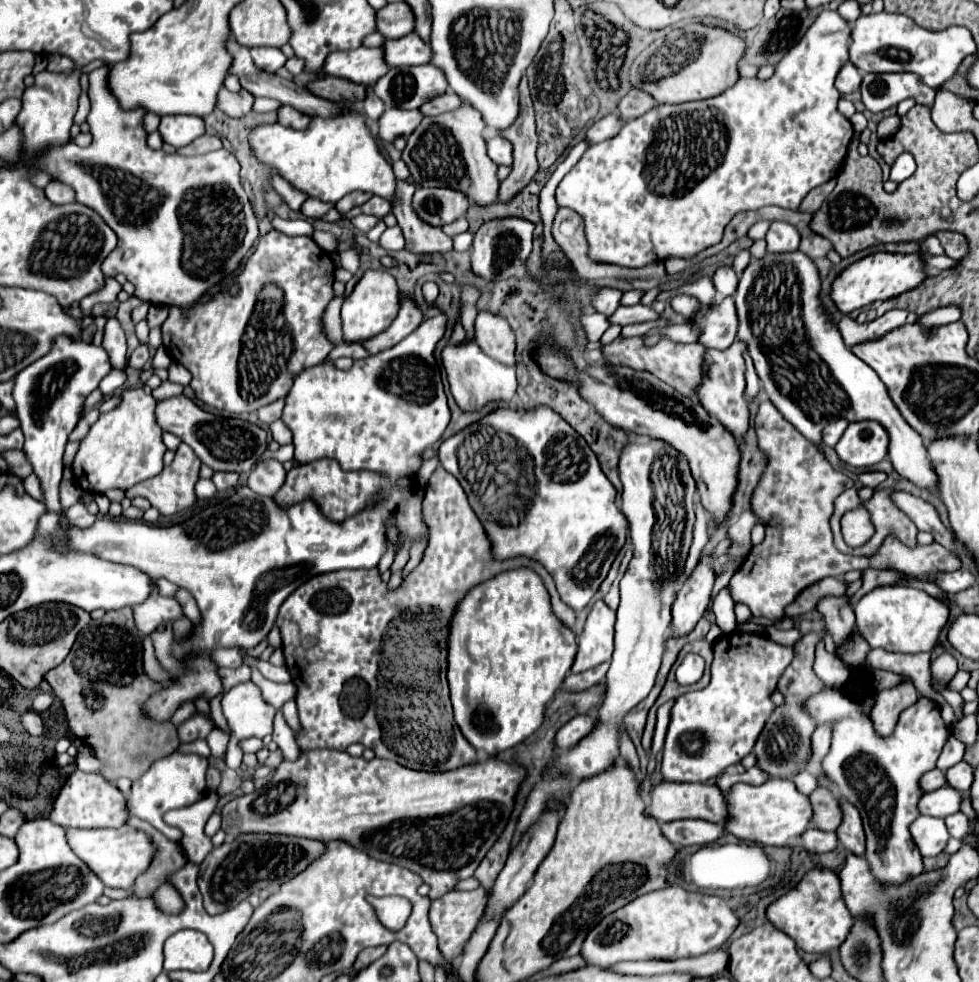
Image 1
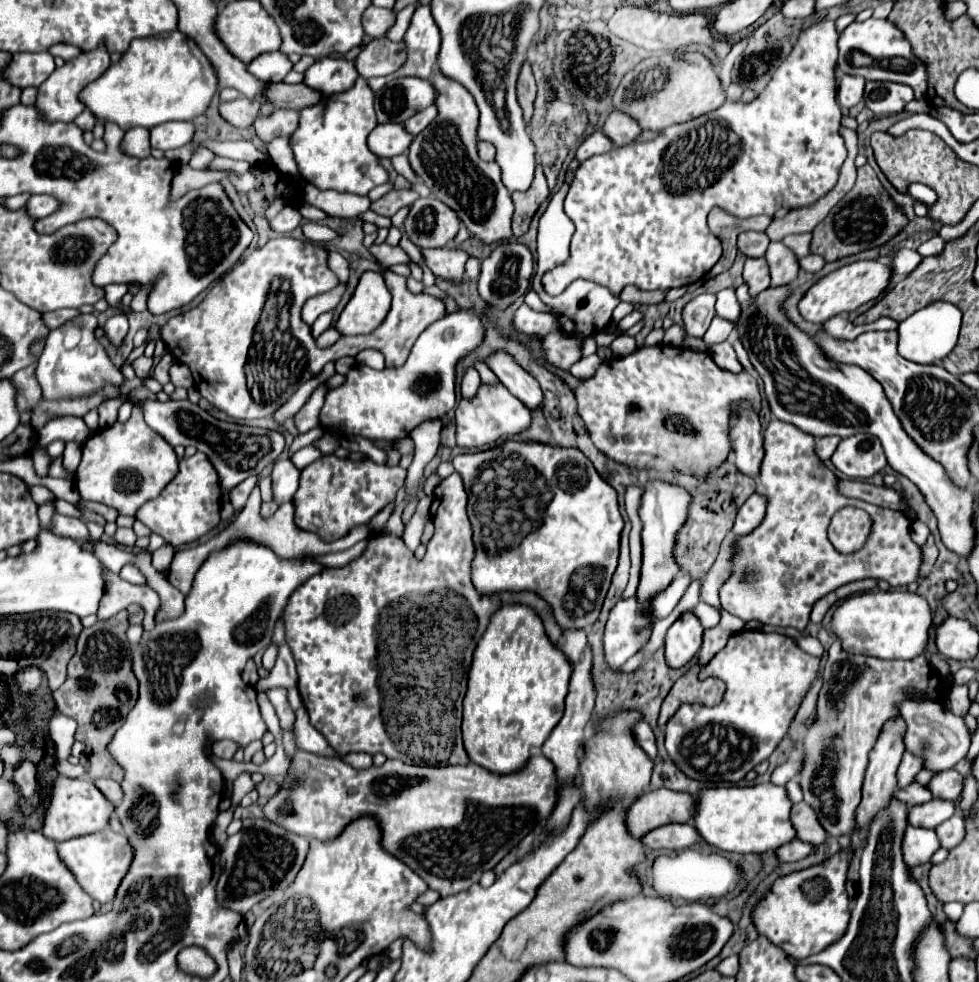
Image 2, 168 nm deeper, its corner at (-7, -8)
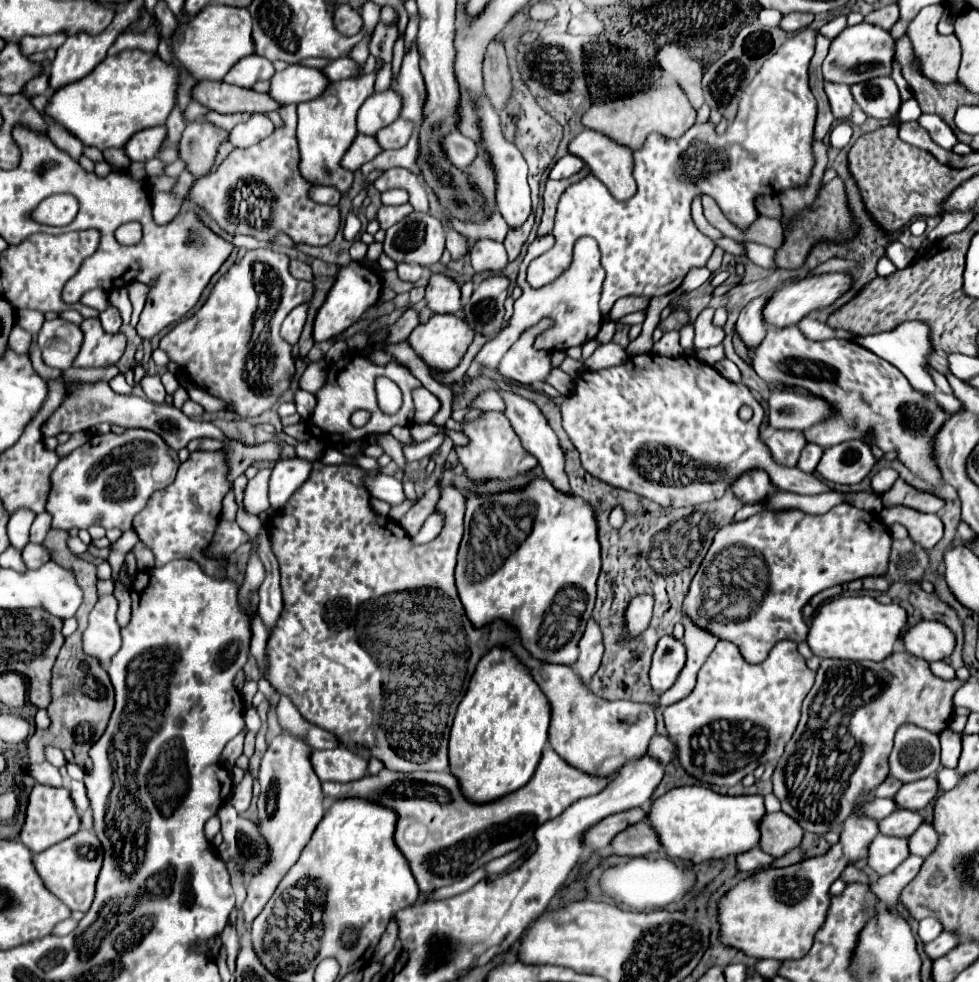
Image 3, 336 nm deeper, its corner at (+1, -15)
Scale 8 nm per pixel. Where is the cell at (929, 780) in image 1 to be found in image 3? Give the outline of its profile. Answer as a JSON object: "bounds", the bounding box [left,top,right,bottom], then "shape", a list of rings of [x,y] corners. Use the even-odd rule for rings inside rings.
{"bounds":[864,798,896,820],"shape":[[[876,798],[876,800],[870,800],[866,806],[864,806],[864,814],[870,816],[870,818],[876,818],[876,820],[882,820],[886,818],[888,814],[892,814],[896,808],[896,802],[892,798]]]}

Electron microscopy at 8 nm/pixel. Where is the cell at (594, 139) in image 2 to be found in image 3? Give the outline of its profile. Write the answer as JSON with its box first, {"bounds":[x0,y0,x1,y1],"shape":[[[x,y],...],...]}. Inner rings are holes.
{"bounds":[550,154,586,178],"shape":[[[566,154],[566,156],[560,158],[560,160],[556,162],[556,166],[550,170],[550,178],[568,178],[568,176],[574,176],[576,172],[580,172],[582,168],[586,168],[584,160],[580,160],[578,156]]]}

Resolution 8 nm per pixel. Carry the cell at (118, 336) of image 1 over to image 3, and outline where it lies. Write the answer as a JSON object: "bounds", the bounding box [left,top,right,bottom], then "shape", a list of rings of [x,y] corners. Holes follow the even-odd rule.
{"bounds":[100,306,122,334],"shape":[[[112,306],[100,314],[100,320],[102,320],[102,328],[106,332],[112,332],[112,334],[116,334],[120,330],[120,326],[122,326],[122,318],[120,318],[118,310],[112,308]]]}

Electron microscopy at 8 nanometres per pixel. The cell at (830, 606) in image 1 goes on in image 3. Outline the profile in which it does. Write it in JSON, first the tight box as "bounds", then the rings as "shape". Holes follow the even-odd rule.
{"bounds":[772,650,962,834],"shape":[[[896,650],[884,662],[852,662],[852,660],[822,660],[816,682],[802,704],[800,724],[786,744],[786,752],[776,764],[772,782],[774,794],[782,802],[782,810],[792,816],[806,832],[826,834],[840,832],[842,822],[852,812],[854,800],[864,788],[876,788],[888,776],[888,756],[894,746],[894,734],[904,722],[912,722],[930,732],[942,732],[952,718],[952,694],[962,682],[936,678],[926,660],[920,660],[906,650]]]}

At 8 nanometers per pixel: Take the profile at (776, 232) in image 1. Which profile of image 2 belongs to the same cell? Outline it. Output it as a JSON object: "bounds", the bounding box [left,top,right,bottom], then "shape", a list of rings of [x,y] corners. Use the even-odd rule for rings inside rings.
{"bounds":[766,243,800,287],"shape":[[[770,243],[766,249],[766,261],[770,267],[770,287],[784,287],[796,281],[800,271],[796,257],[790,249],[784,249],[782,243]]]}

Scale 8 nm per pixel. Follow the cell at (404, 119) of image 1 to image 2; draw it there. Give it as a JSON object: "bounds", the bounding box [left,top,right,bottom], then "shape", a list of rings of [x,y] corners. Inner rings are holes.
{"bounds":[368,125,412,157],"shape":[[[376,125],[368,135],[368,147],[376,157],[394,157],[408,151],[412,135],[402,125]]]}

